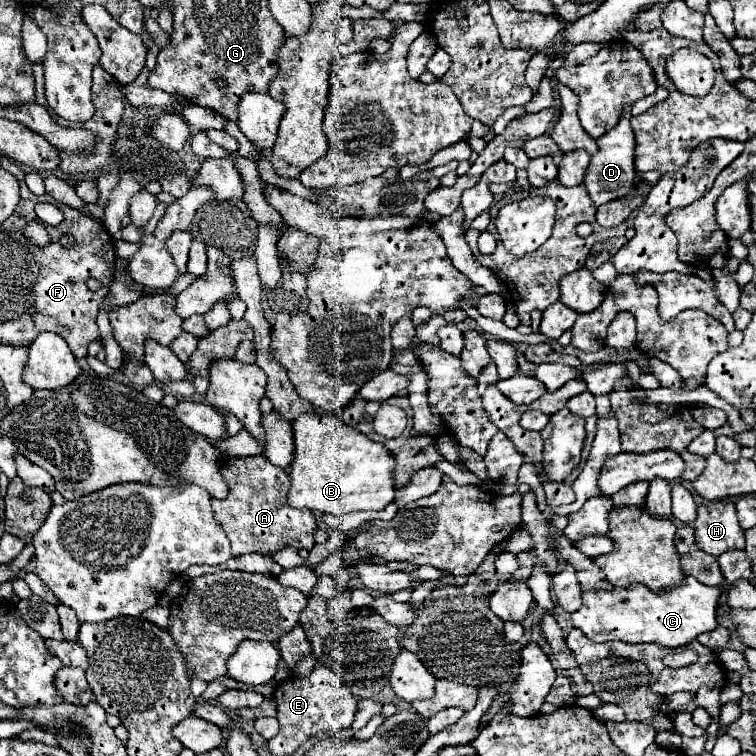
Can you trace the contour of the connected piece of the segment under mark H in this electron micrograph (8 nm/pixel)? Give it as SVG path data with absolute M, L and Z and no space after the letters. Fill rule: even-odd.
M734 502L698 506L694 530L696 546L706 554L720 556L722 552L744 548L744 530L738 524Z

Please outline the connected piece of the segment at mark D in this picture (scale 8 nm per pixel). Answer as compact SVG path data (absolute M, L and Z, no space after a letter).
M626 106L626 116L622 116L620 124L614 126L610 132L600 136L598 152L590 160L590 172L586 172L586 190L594 202L594 206L602 206L614 198L622 198L630 192L636 180L636 168L634 168L634 134L630 126L630 106Z

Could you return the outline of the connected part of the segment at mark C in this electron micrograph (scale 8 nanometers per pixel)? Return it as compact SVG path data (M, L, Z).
M688 576L678 588L660 594L642 584L630 588L584 592L582 606L572 614L572 622L594 642L656 642L660 646L674 648L688 644L698 634L710 632L718 626L716 608L720 596L722 588L706 586L694 576Z

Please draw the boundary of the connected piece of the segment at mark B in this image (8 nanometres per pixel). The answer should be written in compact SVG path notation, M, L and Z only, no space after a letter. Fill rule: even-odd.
M302 414L294 420L294 462L288 504L322 514L348 514L356 510L384 510L396 496L396 458L390 450L346 426L334 414Z

